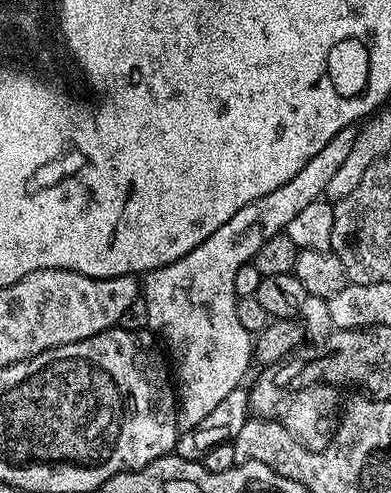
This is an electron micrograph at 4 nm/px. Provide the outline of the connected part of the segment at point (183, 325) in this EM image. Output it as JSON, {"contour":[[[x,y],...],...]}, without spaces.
{"contour":[[[352,128],[338,132],[282,188],[274,188],[274,192],[234,212],[214,236],[206,236],[186,256],[143,275],[142,297],[148,313],[148,330],[159,336],[169,351],[176,350],[174,389],[178,395],[176,429],[180,434],[198,428],[228,393],[241,389],[240,381],[247,376],[248,365],[253,365],[253,335],[238,324],[236,315],[234,276],[238,276],[238,268],[249,265],[266,240],[285,233],[290,220],[302,208],[325,197],[327,184],[345,163],[356,133]]]}

